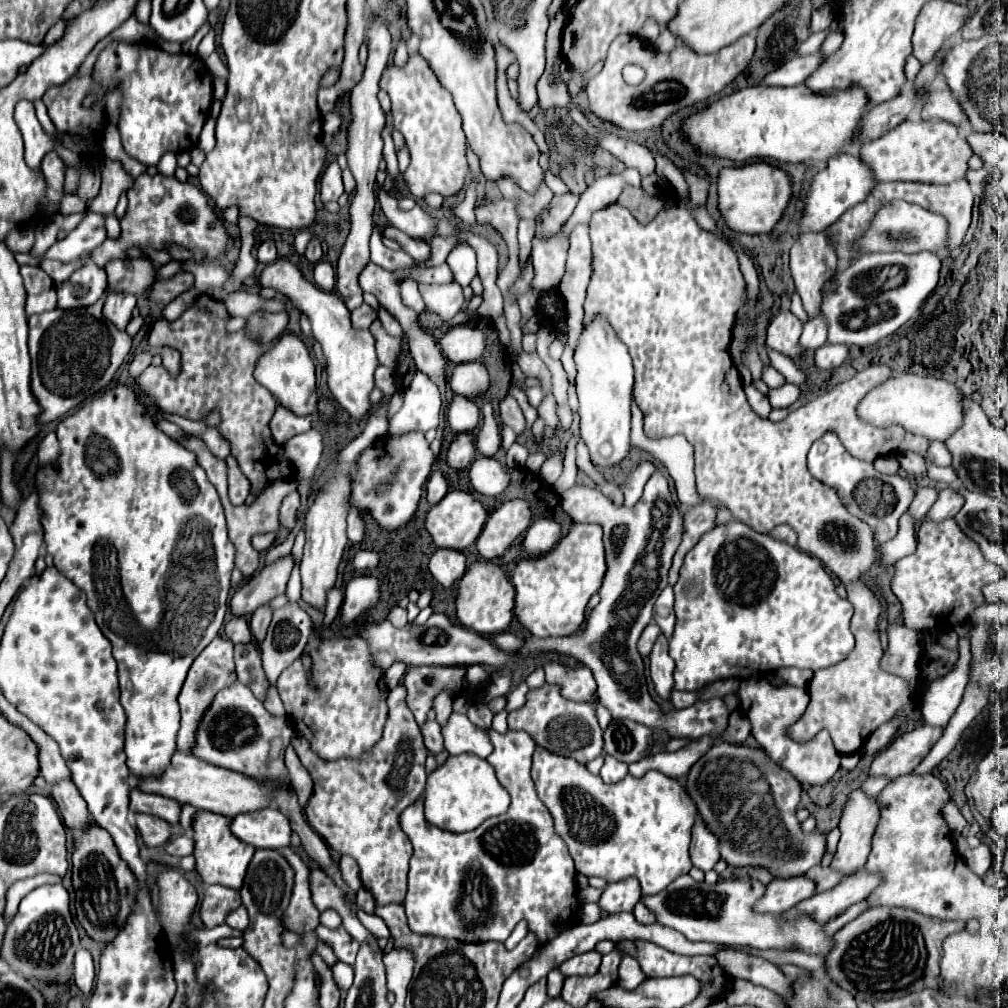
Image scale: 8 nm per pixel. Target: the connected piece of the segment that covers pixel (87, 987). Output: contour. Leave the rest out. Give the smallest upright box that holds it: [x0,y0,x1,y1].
[74,949,96,999]

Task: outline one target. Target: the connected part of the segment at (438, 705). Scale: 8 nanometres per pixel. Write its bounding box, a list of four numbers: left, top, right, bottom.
[434,693,452,725]

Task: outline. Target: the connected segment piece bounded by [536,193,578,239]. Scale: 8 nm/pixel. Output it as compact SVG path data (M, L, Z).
M572 193L556 195L552 203L536 219L536 237L548 239L556 235L560 227L568 221L568 217L574 213L576 203L578 203L578 195L572 195Z

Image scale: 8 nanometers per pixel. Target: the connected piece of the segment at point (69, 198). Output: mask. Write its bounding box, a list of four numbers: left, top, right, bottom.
[56,195,86,215]

